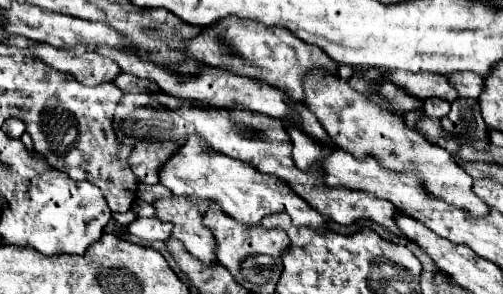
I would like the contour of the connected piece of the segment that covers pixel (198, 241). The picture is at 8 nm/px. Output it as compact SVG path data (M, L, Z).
M172 195L156 201L154 209L158 213L158 219L170 221L174 227L182 227L182 229L174 229L172 237L180 239L192 257L196 257L204 265L218 263L214 237L210 229L202 225L202 215L192 199Z

